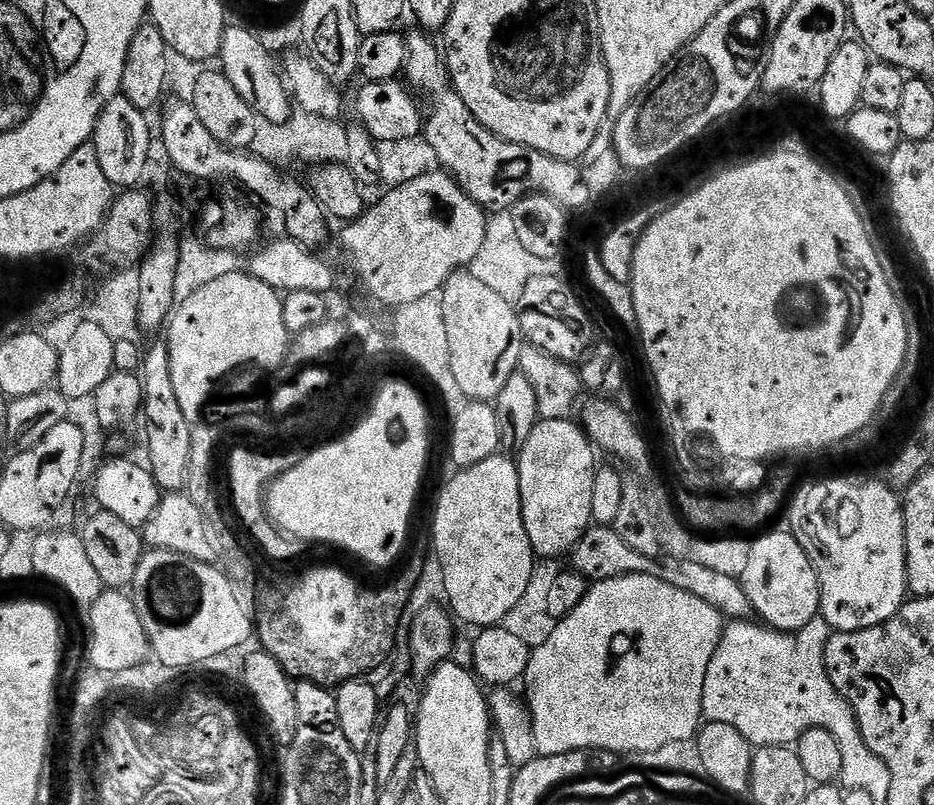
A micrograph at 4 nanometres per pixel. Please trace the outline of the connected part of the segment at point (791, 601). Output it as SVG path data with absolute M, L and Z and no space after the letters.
M767 532L753 539L757 540L749 546L748 552L746 548L738 579L752 612L760 615L759 619L767 627L777 632L795 634L803 630L811 620L817 619L820 610L820 583L807 554L791 532Z

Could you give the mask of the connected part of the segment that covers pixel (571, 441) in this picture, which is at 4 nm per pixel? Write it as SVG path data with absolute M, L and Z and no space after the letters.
M541 419L530 430L530 434L521 443L518 455L515 457L516 487L520 493L520 517L526 526L526 538L530 538L530 546L537 557L562 556L571 553L572 547L587 532L593 523L592 518L592 468L593 445L583 429L577 424L571 424L571 419L546 420Z

